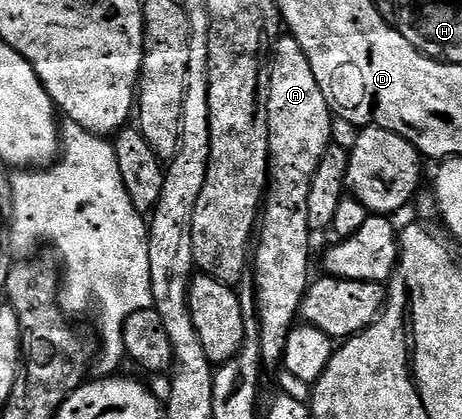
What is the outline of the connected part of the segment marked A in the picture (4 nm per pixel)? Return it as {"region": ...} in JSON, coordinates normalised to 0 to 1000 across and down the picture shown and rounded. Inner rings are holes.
{"region":[[[630,84],[602,88],[587,129],[578,227],[582,439],[543,623],[545,644],[556,647],[552,764],[561,778],[565,857],[576,874],[610,869],[623,800],[645,773],[656,704],[673,678],[665,470],[673,465],[673,427],[723,334],[721,289],[723,272],[708,236],[699,236],[699,217],[690,217],[682,169],[673,169],[656,112]]]}

